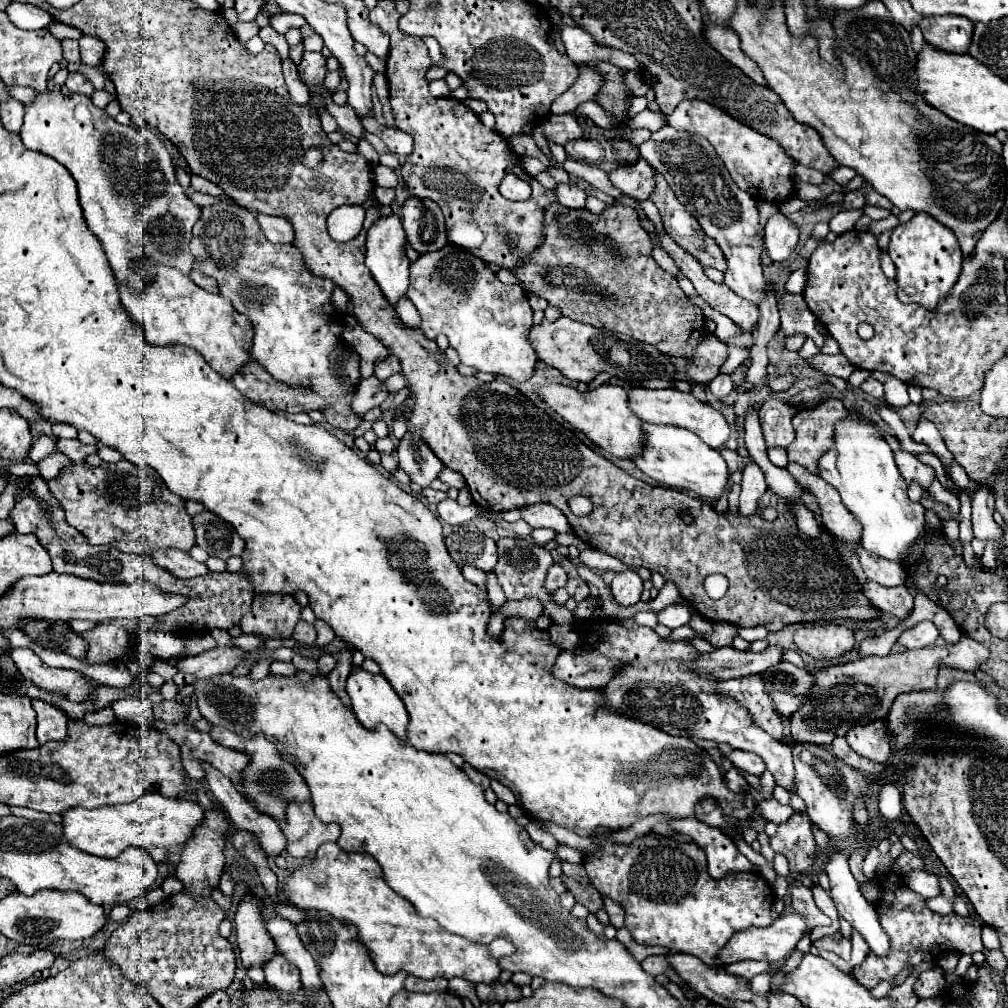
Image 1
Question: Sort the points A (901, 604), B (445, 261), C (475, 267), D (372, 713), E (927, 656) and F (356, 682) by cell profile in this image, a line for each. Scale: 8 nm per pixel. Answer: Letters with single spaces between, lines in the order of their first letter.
A
B C
D F
E

